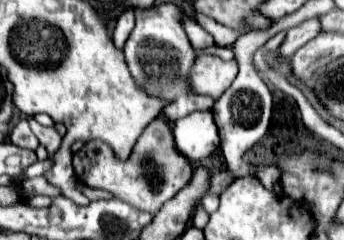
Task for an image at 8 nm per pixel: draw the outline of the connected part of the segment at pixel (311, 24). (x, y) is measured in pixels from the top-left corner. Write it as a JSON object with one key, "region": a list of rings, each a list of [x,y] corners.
{"region":[[[312,17],[302,21],[300,25],[288,29],[288,35],[280,47],[280,55],[294,55],[304,43],[308,43],[310,39],[314,39],[318,33],[322,31],[322,23],[320,17]]]}

